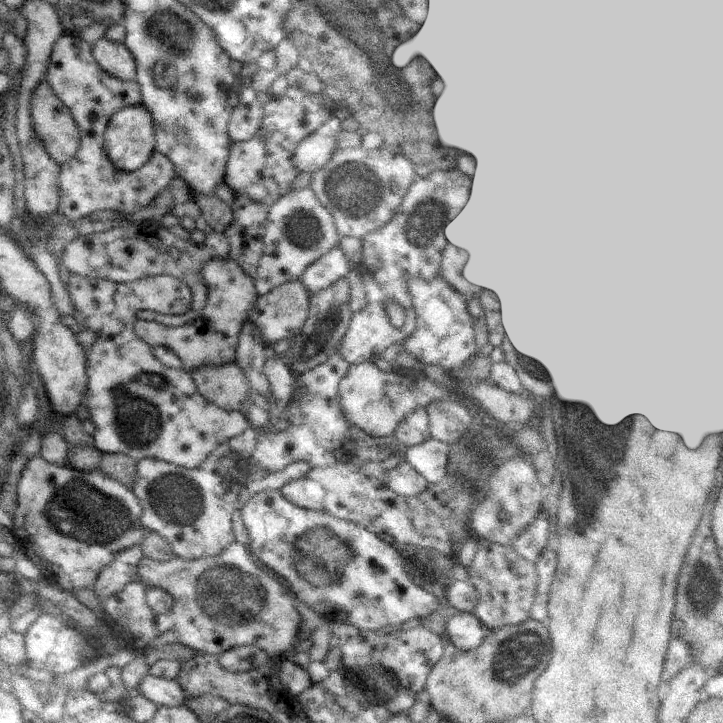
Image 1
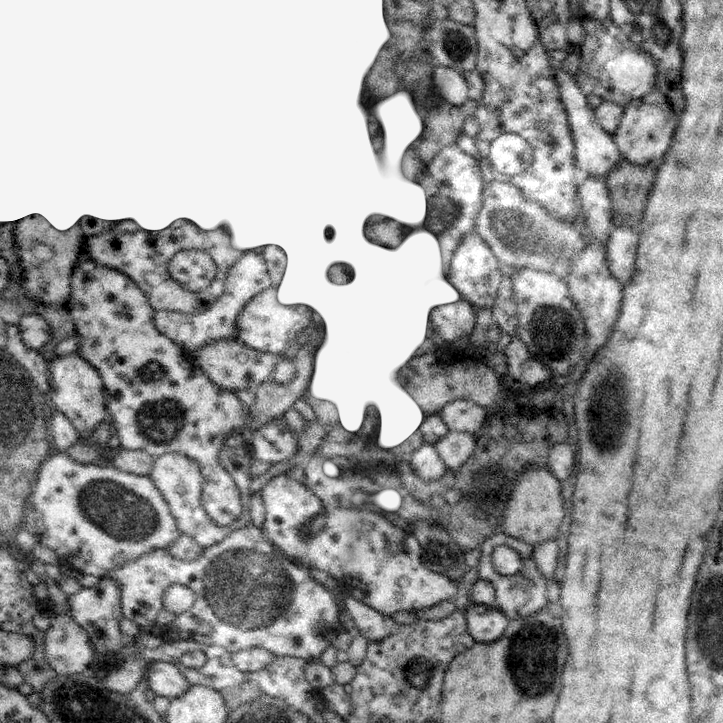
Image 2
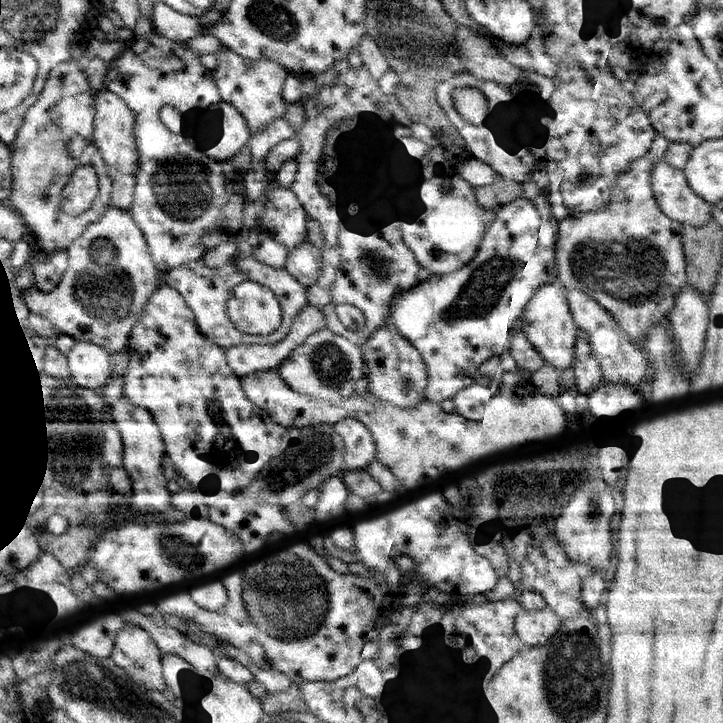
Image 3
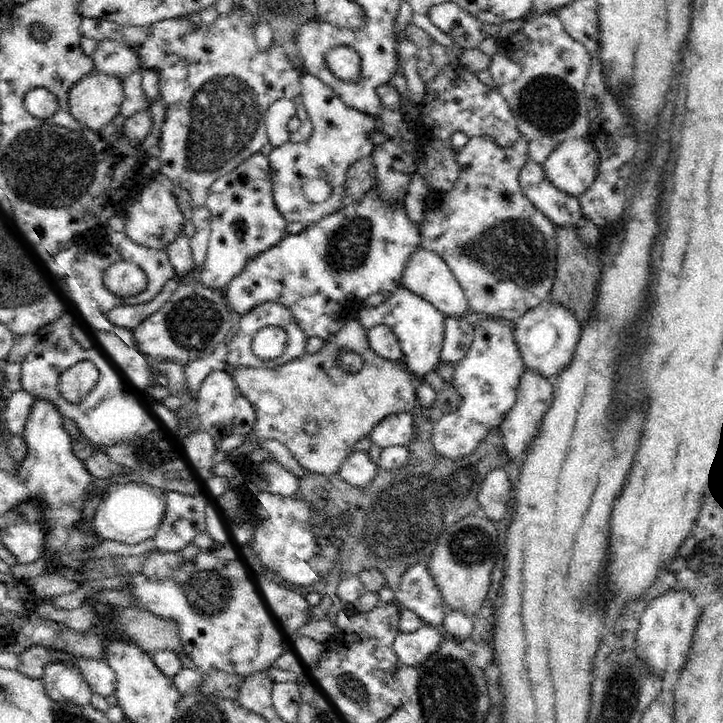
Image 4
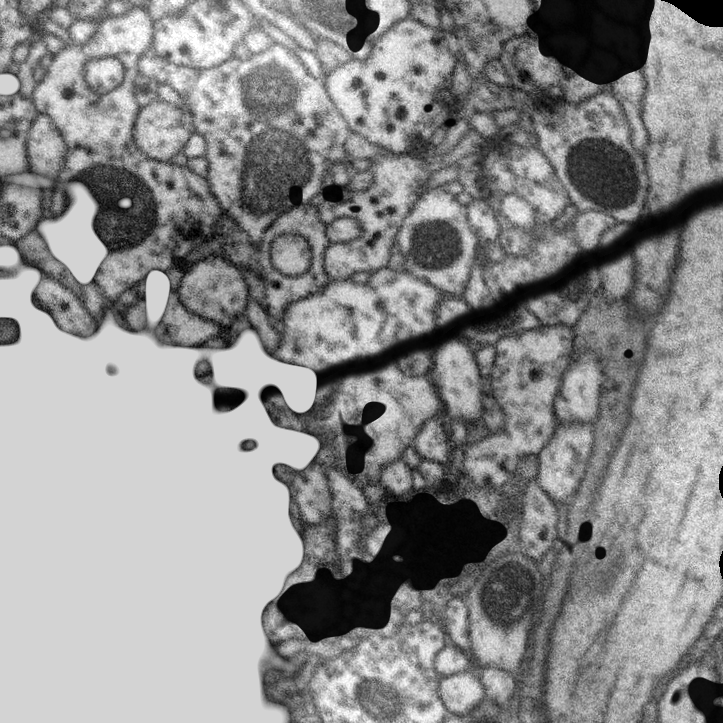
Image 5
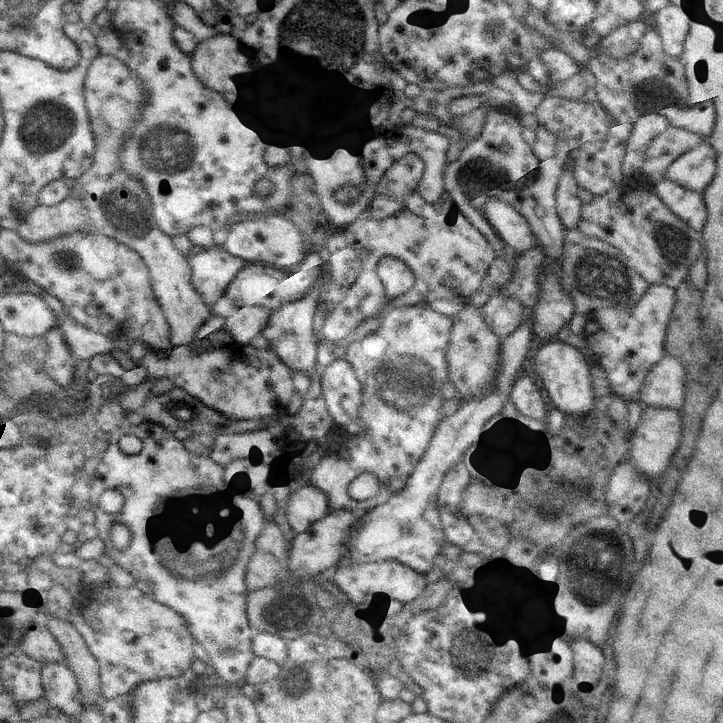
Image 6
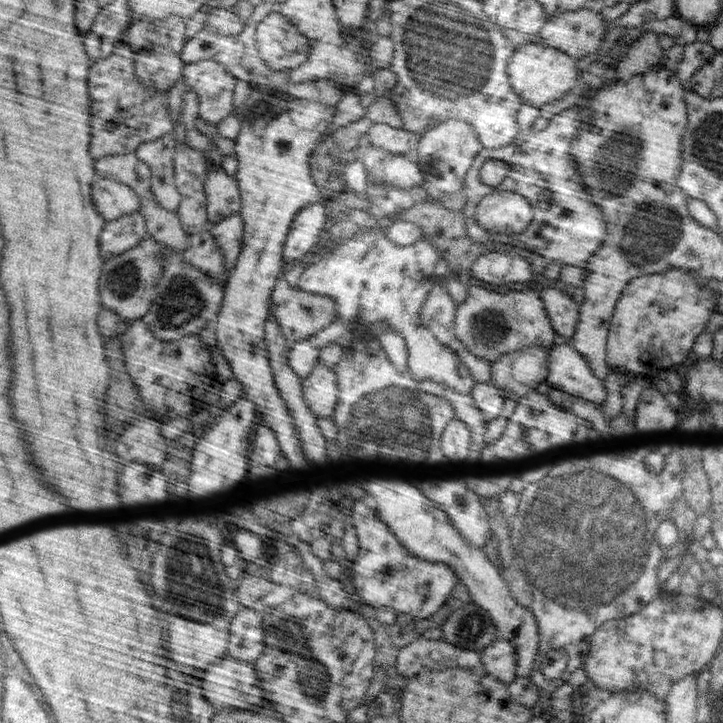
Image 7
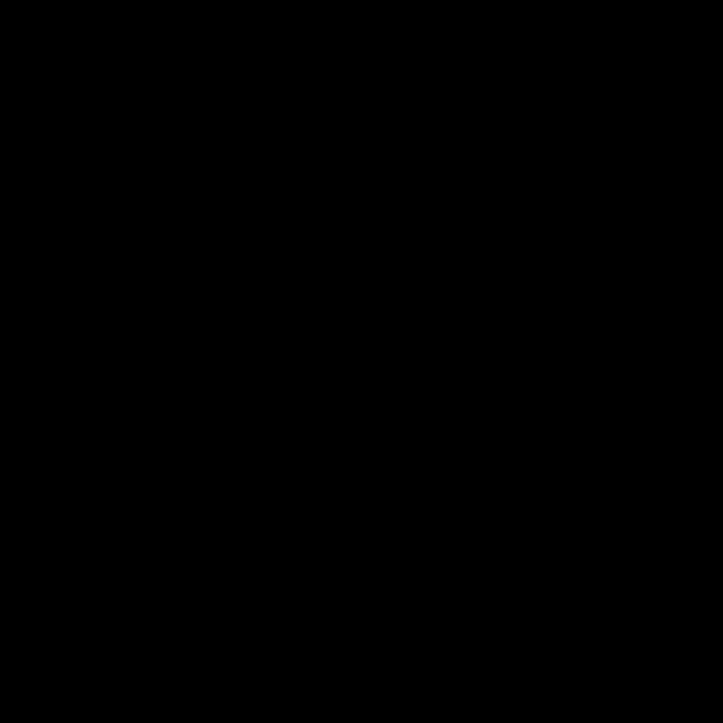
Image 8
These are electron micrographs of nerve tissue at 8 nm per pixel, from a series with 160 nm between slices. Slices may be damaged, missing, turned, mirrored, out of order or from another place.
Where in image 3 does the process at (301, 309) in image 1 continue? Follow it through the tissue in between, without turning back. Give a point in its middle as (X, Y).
(327, 368)

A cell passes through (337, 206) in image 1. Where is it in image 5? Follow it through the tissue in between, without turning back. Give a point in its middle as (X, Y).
(396, 179)

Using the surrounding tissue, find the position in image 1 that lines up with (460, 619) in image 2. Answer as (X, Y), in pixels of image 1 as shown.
(443, 630)

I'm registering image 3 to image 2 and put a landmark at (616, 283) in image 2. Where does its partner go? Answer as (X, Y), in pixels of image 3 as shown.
(684, 316)

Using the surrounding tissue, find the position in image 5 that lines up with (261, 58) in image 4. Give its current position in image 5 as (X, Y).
(307, 108)

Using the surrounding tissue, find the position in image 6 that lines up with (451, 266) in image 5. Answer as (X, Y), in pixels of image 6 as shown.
(530, 186)

